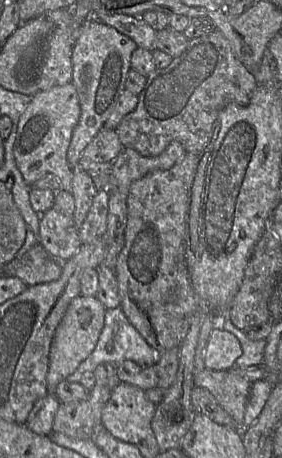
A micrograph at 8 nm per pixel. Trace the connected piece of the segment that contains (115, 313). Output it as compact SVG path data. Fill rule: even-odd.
M122 307L106 309L105 323L93 352L80 364L78 369L68 376L69 382L78 382L85 372L93 372L96 367L103 363L118 366L120 363L131 360L142 367L156 365L159 353L157 353L143 338L139 331L130 323L125 316Z

